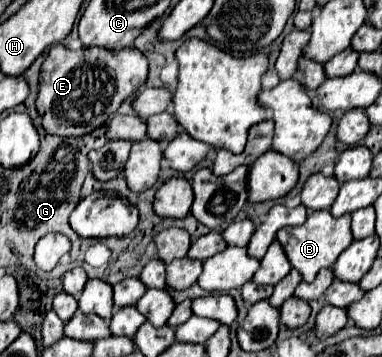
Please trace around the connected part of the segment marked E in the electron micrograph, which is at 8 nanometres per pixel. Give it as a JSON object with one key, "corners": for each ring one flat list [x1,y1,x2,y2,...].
{"corners":[[57,44,49,48,49,54,41,66,37,112,45,132,71,138,85,136,103,126,107,118,131,96,147,78,147,56,135,48,105,50,105,48,81,48,77,52]]}

